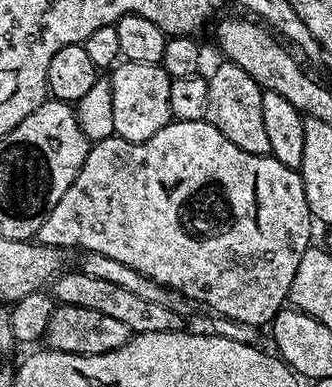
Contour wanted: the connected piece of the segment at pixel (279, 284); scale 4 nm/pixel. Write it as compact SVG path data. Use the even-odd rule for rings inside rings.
M171 120L167 126L160 128L160 132L156 132L156 136L148 136L148 140L143 142L133 142L115 136L93 143L76 180L72 180L68 192L60 196L60 204L56 204L44 224L40 224L40 232L36 238L43 246L75 246L78 252L100 252L112 260L120 260L120 264L128 264L128 268L136 268L140 276L148 276L148 280L156 280L156 284L172 288L186 298L191 298L199 307L207 306L208 309L215 310L213 313L217 317L231 318L238 320L240 324L252 324L262 328L265 327L265 322L266 325L273 323L279 310L287 305L292 276L296 276L296 268L300 268L300 256L304 256L304 252L312 245L310 222L312 223L312 215L308 200L304 196L304 184L299 171L280 164L280 160L270 154L253 154L244 152L244 148L236 148L236 144L232 144L232 140L228 140L228 136L220 132L220 128L208 121Z

